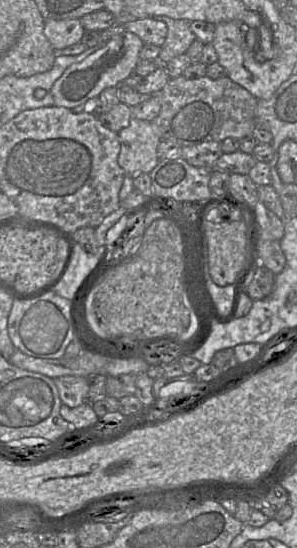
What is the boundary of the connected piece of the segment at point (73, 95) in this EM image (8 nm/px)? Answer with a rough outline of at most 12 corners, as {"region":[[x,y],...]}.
{"region":[[125,31],[54,82],[54,106],[73,109],[118,87],[143,41]]}

